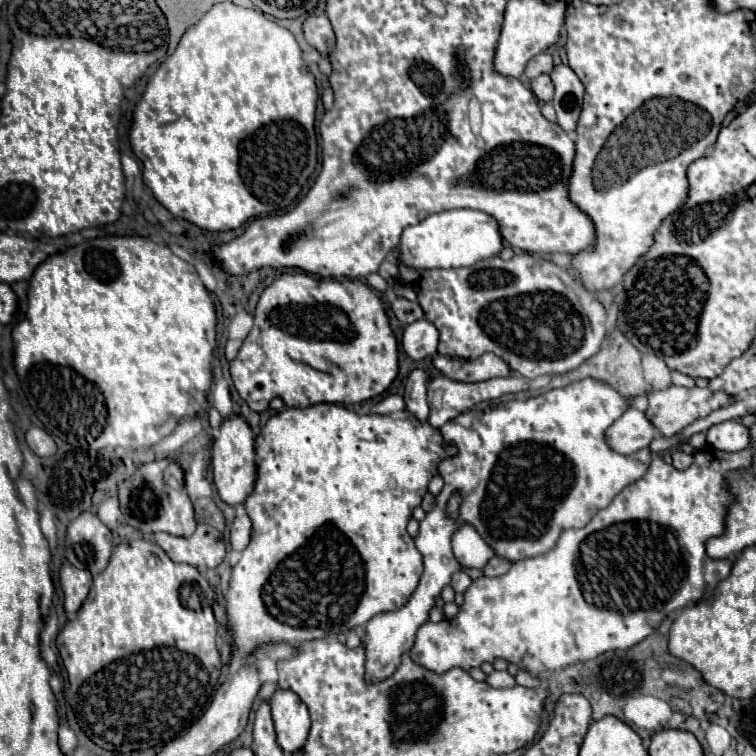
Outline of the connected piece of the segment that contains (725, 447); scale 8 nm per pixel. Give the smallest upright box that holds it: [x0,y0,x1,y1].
[706,421,750,451]

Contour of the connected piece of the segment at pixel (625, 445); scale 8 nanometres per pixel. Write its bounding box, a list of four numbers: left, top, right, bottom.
[606,407,656,455]

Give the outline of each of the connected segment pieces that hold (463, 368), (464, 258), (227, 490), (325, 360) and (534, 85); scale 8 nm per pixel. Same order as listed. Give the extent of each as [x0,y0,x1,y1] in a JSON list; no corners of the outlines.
[[434,355,510,383],[398,211,502,269],[212,417,256,505],[230,273,398,413],[530,75,554,101]]

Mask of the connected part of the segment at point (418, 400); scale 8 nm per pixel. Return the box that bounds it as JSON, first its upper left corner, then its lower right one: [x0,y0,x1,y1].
[404,369,428,421]

